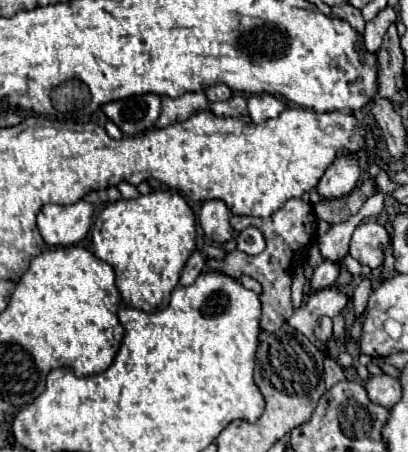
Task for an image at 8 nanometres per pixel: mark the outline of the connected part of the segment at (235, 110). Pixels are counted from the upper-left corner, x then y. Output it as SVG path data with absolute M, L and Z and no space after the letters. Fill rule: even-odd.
M233 95L229 101L223 103L211 103L209 109L217 115L227 115L227 117L239 117L247 115L247 99L243 95Z

